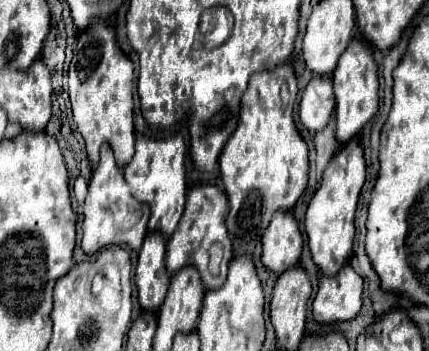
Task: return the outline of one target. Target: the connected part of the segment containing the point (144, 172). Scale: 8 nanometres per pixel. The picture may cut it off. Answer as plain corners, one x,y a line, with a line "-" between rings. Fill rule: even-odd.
179,133
165,139
149,139
145,135
137,135
135,139
135,157
123,169
125,181
131,187
131,193
137,201
147,203
151,209
149,215
149,231
161,233
165,239
171,239
171,231
175,231
183,209
185,209
185,143

